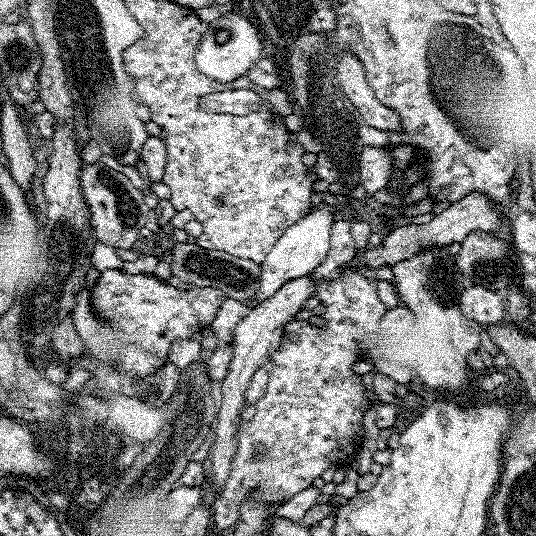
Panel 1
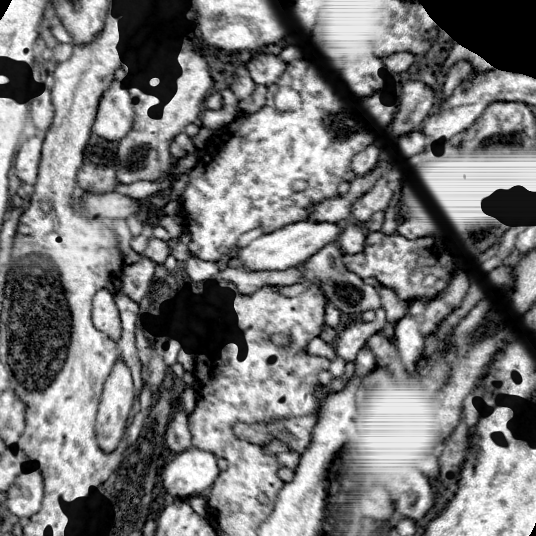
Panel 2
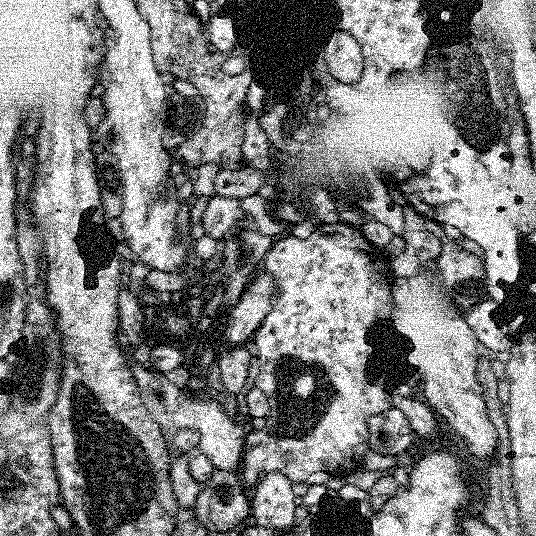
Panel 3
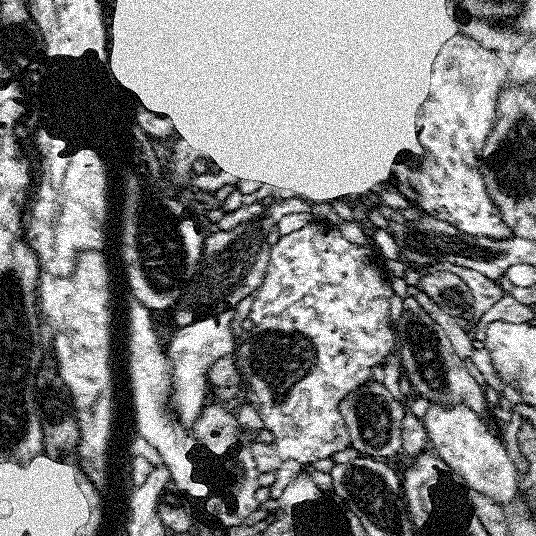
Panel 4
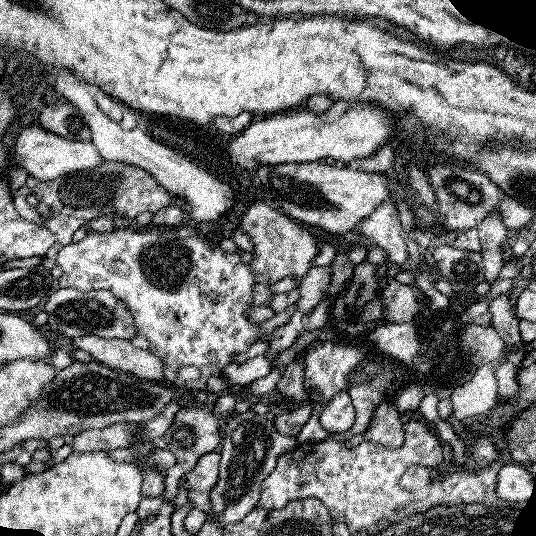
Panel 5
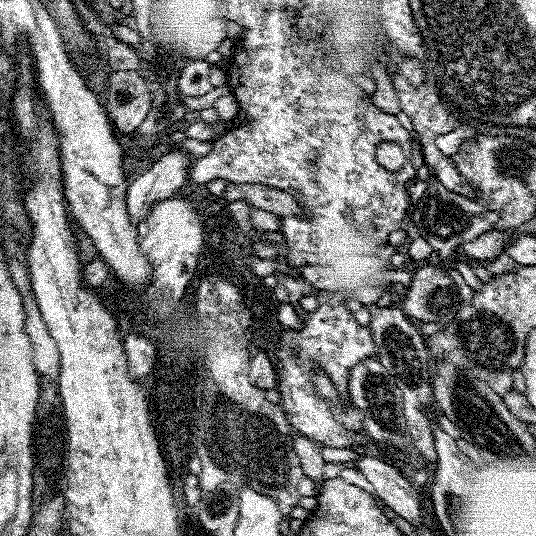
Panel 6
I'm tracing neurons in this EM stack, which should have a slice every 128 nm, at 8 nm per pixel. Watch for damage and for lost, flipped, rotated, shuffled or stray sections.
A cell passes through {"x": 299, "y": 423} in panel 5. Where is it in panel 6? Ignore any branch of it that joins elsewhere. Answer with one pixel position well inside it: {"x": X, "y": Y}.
{"x": 415, "y": 191}

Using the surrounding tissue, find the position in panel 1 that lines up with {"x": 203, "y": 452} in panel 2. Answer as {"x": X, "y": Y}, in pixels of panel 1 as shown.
{"x": 226, "y": 62}

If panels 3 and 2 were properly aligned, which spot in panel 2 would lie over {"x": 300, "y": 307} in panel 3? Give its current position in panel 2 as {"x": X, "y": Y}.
{"x": 270, "y": 208}

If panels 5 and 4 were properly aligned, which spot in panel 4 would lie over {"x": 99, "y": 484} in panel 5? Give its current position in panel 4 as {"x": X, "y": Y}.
{"x": 523, "y": 359}

